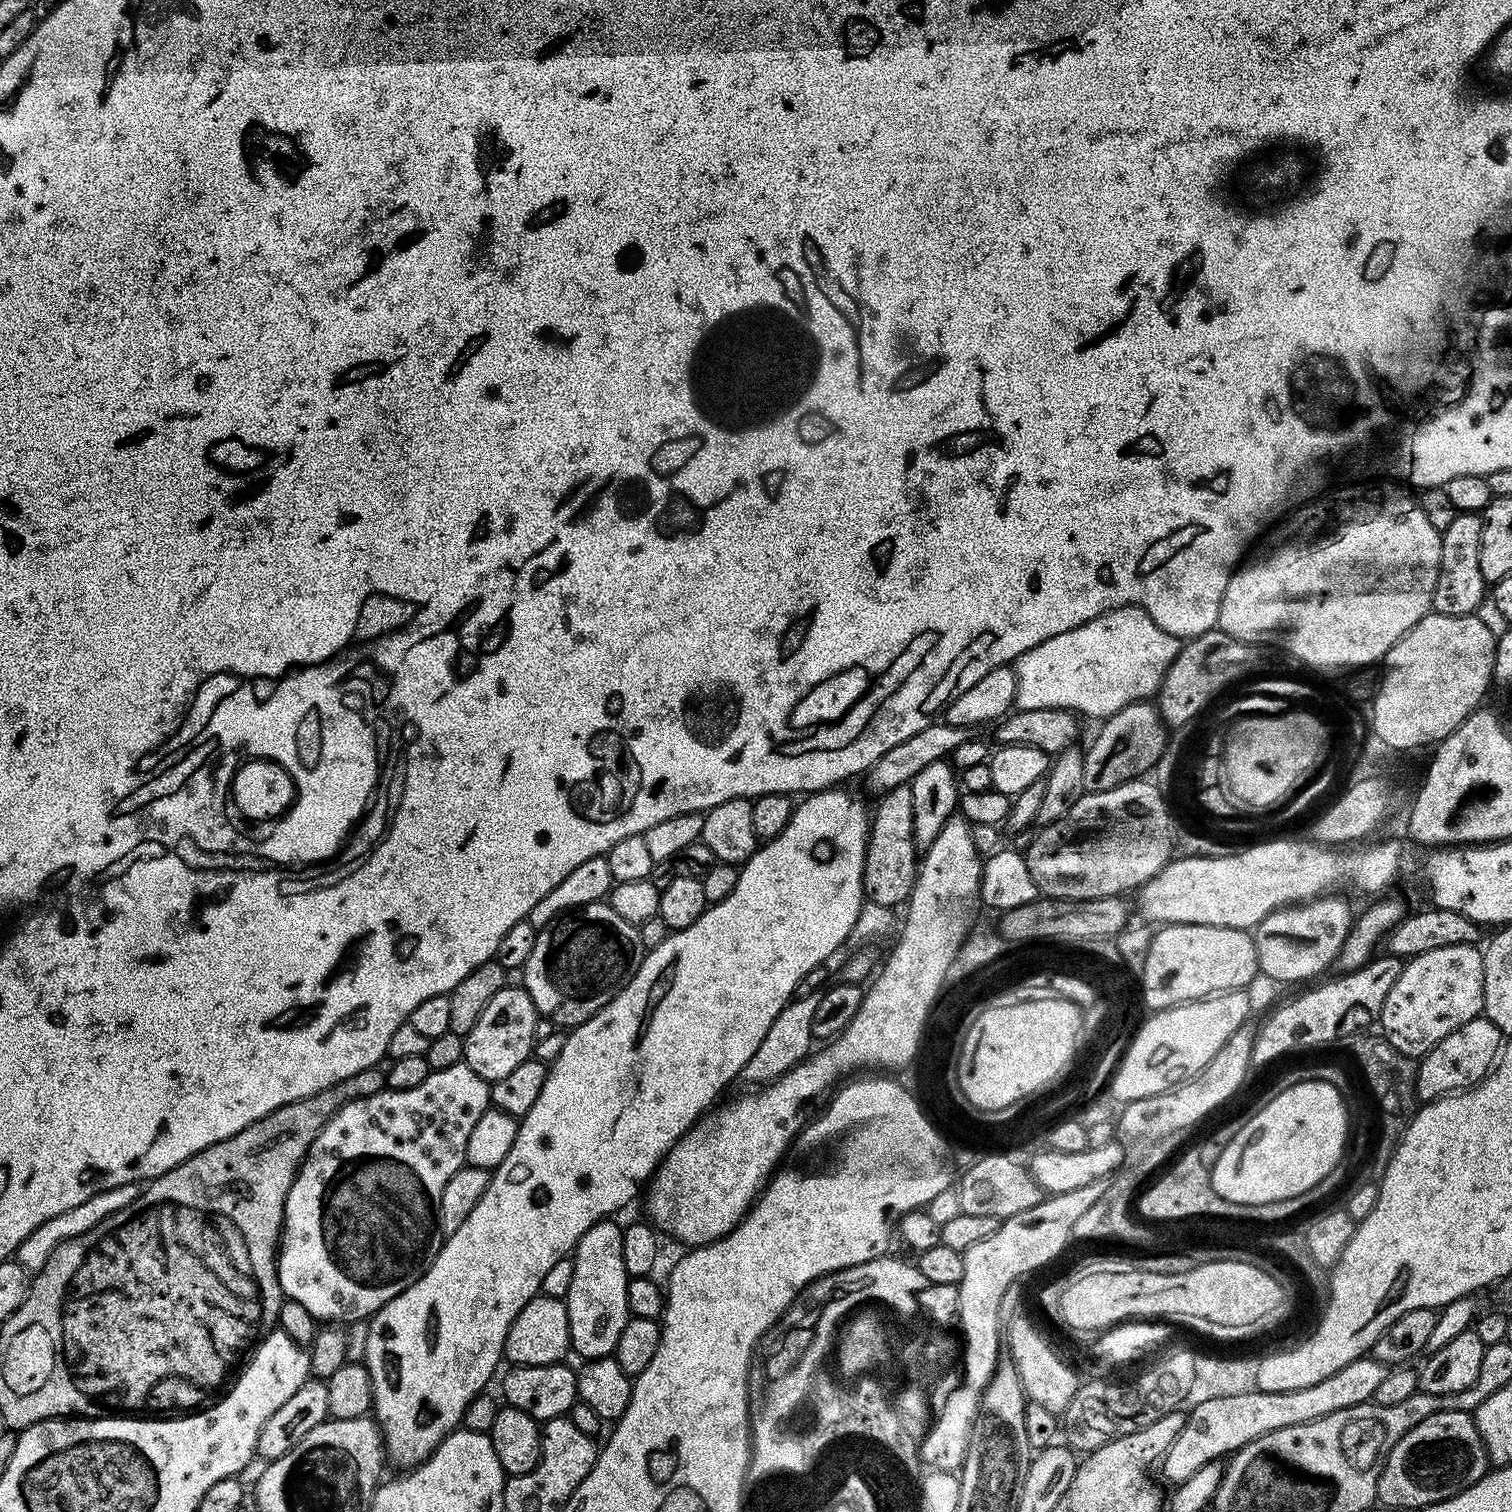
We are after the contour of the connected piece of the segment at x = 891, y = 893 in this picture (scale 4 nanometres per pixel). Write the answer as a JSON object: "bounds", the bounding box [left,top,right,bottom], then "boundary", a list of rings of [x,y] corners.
{"bounds":[862,784,918,909],"boundary":[[[903,784],[883,793],[879,800],[880,805],[870,816],[862,892],[871,903],[895,909],[896,904],[903,905],[907,901],[916,884],[918,849],[914,838],[914,798],[910,798],[910,784]]]}

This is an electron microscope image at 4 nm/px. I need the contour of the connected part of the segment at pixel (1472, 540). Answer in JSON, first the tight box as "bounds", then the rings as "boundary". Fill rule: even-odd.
{"bounds":[1432,512,1490,616],"boundary":[[[1461,512],[1454,522],[1440,533],[1440,561],[1438,582],[1434,582],[1432,611],[1451,616],[1470,616],[1478,610],[1490,585],[1482,578],[1483,519],[1475,512]]]}

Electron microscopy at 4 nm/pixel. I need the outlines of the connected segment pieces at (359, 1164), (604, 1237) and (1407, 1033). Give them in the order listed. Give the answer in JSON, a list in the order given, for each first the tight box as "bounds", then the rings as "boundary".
[{"bounds":[278,1062,490,1322],"boundary":[[[463,1062],[450,1066],[449,1068],[437,1068],[429,1071],[426,1082],[421,1082],[418,1086],[414,1086],[414,1090],[394,1090],[388,1088],[381,1090],[378,1094],[370,1094],[366,1098],[358,1098],[350,1100],[333,1114],[327,1122],[322,1126],[322,1130],[314,1138],[314,1142],[310,1146],[310,1150],[305,1154],[304,1160],[300,1164],[300,1169],[296,1172],[294,1182],[290,1186],[290,1194],[286,1198],[286,1206],[284,1207],[284,1226],[282,1235],[278,1245],[278,1271],[280,1273],[280,1290],[287,1299],[301,1303],[302,1306],[309,1311],[310,1315],[320,1322],[344,1322],[340,1320],[360,1320],[370,1318],[374,1313],[379,1312],[382,1306],[386,1306],[398,1294],[402,1294],[402,1290],[410,1288],[414,1282],[420,1280],[420,1275],[432,1265],[432,1260],[440,1253],[442,1243],[442,1233],[436,1223],[438,1218],[438,1202],[442,1202],[442,1189],[446,1186],[446,1182],[450,1182],[450,1178],[454,1178],[454,1174],[458,1174],[460,1168],[466,1164],[466,1142],[470,1139],[470,1133],[474,1130],[474,1125],[478,1123],[478,1118],[482,1118],[484,1111],[490,1106],[490,1084],[489,1081],[483,1080],[478,1074],[474,1074],[474,1070],[470,1070],[470,1066]]]},{"bounds":[566,1218,630,1361],"boundary":[[[600,1218],[595,1224],[589,1224],[586,1231],[580,1233],[574,1241],[570,1253],[574,1278],[570,1278],[566,1303],[572,1339],[571,1351],[577,1352],[581,1361],[613,1355],[618,1346],[618,1338],[622,1338],[622,1330],[630,1319],[626,1302],[626,1286],[630,1277],[626,1261],[622,1259],[624,1228],[614,1221],[612,1218]]]},{"bounds":[1378,944,1484,1058],"boundary":[[[1463,944],[1462,946],[1442,946],[1442,950],[1429,950],[1426,954],[1418,954],[1411,957],[1405,963],[1402,974],[1398,974],[1398,982],[1394,982],[1390,994],[1386,994],[1386,1002],[1380,1011],[1380,1019],[1378,1021],[1379,1031],[1385,1040],[1398,1049],[1403,1056],[1411,1056],[1413,1058],[1423,1058],[1423,1056],[1436,1048],[1438,1042],[1442,1042],[1442,1038],[1446,1038],[1446,1034],[1454,1034],[1454,1030],[1458,1030],[1458,1026],[1466,1026],[1466,1022],[1470,1022],[1475,1016],[1481,1015],[1484,1011],[1484,954],[1479,947],[1471,944]]]}]

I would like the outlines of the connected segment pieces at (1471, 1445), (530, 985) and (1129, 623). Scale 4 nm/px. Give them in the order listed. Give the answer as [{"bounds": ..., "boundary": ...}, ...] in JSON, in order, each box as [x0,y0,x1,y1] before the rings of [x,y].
[{"bounds":[1376,1412,1490,1510],"boundary":[[[1439,1412],[1414,1426],[1392,1447],[1378,1478],[1376,1499],[1388,1508],[1422,1510],[1457,1496],[1490,1471],[1488,1451],[1470,1412]]]},{"bounds":[523,902,646,1030],"boundary":[[[607,902],[587,904],[584,908],[577,908],[537,931],[534,951],[523,966],[524,988],[530,994],[541,1017],[552,1020],[561,1029],[571,1030],[578,1024],[587,1024],[590,1017],[605,1008],[624,989],[636,969],[643,965],[645,955],[646,949],[642,946],[637,925],[614,914]]]},{"bounds":[1014,608,1181,722],"boundary":[[[1115,608],[1022,653],[1014,661],[1018,682],[1015,707],[1068,708],[1081,717],[1093,716],[1096,722],[1103,722],[1126,706],[1155,697],[1181,647],[1181,641],[1166,634],[1145,608]]]}]

